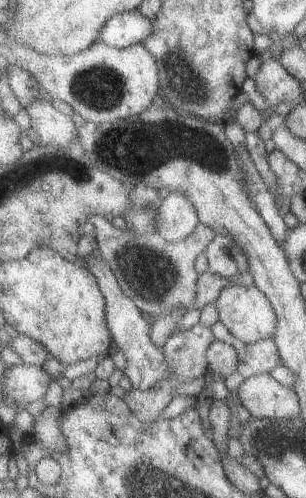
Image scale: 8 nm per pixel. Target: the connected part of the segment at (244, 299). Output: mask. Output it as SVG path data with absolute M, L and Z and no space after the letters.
M230 283L216 299L220 320L230 329L238 340L255 343L274 335L278 325L278 316L270 298L266 296L255 284L252 286Z

